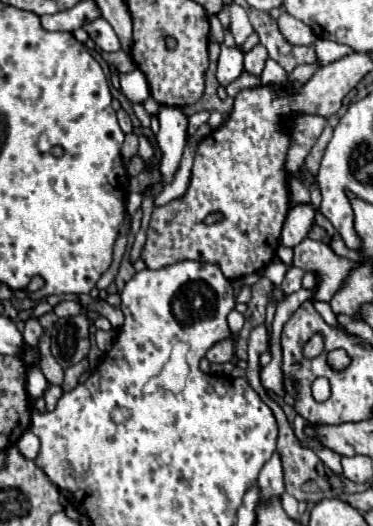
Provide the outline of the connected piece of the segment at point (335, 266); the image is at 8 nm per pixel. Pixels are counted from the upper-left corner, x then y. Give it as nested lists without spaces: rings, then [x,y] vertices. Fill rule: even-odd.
[[[305,238],[295,248],[293,264],[303,268],[303,270],[319,272],[321,283],[311,302],[323,300],[323,302],[327,303],[330,302],[335,292],[339,290],[345,274],[355,266],[355,262],[351,262],[349,258],[337,256],[329,248],[329,244],[315,242],[311,238]]]

